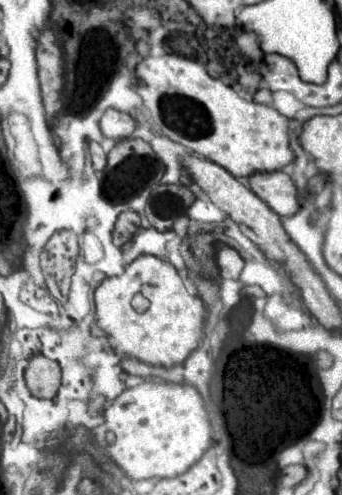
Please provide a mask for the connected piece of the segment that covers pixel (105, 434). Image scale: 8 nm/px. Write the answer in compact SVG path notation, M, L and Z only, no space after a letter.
M143 382L135 388L127 388L113 406L105 410L105 422L93 428L95 442L107 450L113 462L131 478L173 478L191 468L209 448L209 416L201 394L191 384L165 384L165 382Z

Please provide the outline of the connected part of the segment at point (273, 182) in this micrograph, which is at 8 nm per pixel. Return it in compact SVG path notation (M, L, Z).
M285 172L275 174L253 174L249 178L251 190L279 216L293 216L299 212L301 204L297 198L295 182Z

